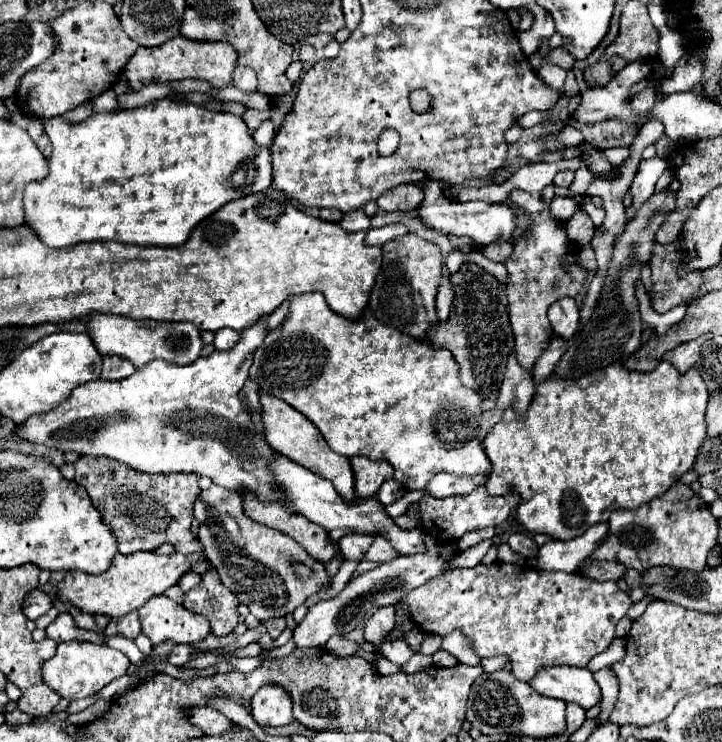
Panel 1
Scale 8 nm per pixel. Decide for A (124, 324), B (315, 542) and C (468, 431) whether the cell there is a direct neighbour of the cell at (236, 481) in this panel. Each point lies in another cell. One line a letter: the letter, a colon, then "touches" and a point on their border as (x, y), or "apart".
A: touches (160, 358)
B: touches (267, 499)
C: touches (252, 354)

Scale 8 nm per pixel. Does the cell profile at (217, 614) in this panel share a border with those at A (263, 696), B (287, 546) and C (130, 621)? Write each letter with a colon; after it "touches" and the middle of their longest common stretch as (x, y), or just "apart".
A: apart
B: touches (227, 586)
C: apart

